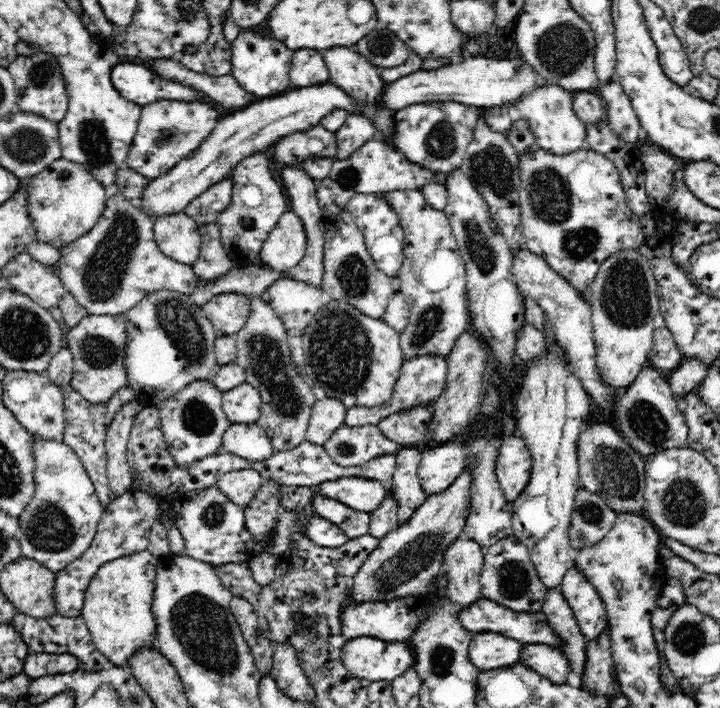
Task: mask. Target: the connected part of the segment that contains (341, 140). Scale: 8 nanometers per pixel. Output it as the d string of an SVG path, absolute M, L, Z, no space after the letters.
M360 113L349 114L335 135L337 148L333 160L346 161L364 142L377 138L376 125Z

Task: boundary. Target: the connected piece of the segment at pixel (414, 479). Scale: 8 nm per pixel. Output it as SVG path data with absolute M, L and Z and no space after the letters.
M406 447L396 455L396 470L391 478L391 496L397 502L398 520L407 521L427 497L417 470L422 451L419 447Z

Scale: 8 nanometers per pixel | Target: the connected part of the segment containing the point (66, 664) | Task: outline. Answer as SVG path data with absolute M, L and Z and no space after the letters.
M30 653L24 662L24 674L36 679L54 674L68 674L82 668L82 662L70 654Z

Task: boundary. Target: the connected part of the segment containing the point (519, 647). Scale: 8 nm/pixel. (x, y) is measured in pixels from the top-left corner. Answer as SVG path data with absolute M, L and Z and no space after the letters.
M495 632L473 633L469 658L480 672L506 669L521 663L524 645L514 638Z

